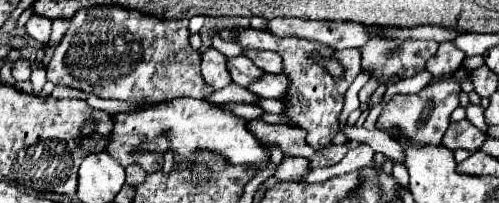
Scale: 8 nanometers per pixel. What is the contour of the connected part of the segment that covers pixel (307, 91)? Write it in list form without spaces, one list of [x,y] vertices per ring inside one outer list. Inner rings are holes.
[[[255,29],[241,31],[237,43],[247,49],[267,49],[277,51],[281,55],[283,73],[289,79],[289,89],[285,97],[285,119],[289,121],[287,125],[301,127],[307,133],[305,137],[307,145],[311,145],[315,151],[321,151],[325,145],[329,145],[333,137],[339,133],[339,113],[343,109],[343,93],[361,71],[361,51],[359,49],[337,51],[319,41],[309,41],[303,37],[275,37],[267,31],[255,31]],[[315,51],[325,59],[335,57],[343,65],[343,77],[339,77],[339,81],[335,81],[335,77],[327,73],[323,63],[311,61],[311,53]]]

